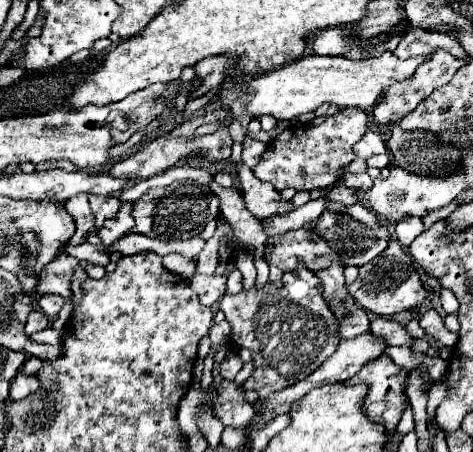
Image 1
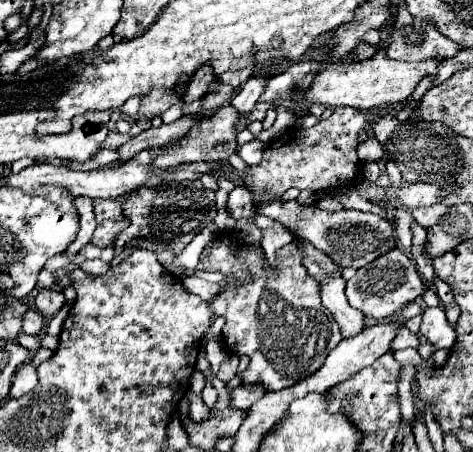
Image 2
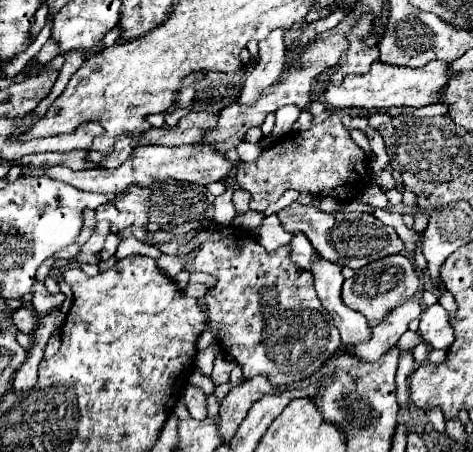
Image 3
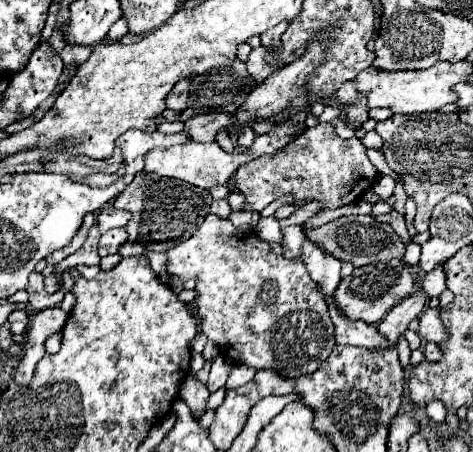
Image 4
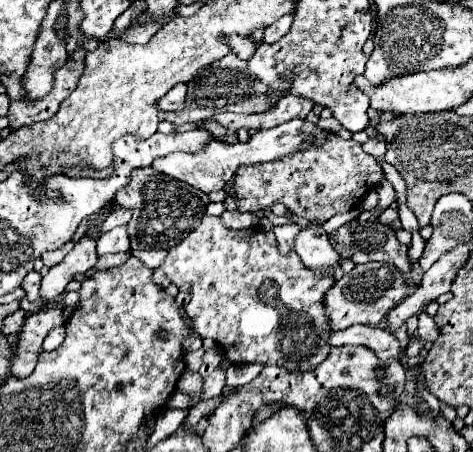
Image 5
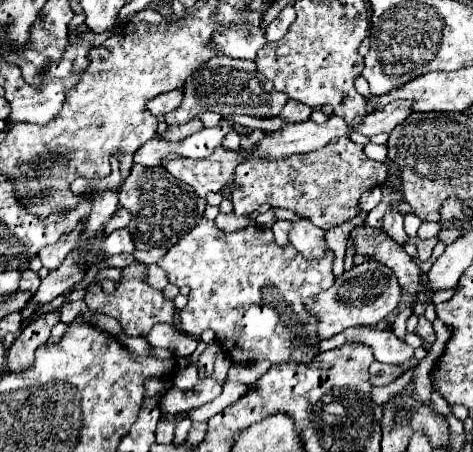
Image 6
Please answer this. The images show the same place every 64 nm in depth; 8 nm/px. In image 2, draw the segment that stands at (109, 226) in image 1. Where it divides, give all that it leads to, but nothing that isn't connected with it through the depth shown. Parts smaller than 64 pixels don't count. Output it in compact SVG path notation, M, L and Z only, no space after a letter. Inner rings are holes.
M124 218L120 222L100 222L98 228L94 230L94 236L92 236L90 242L96 244L96 246L100 246L100 248L104 248L104 246L112 244L114 238L116 238L116 234L120 230L124 230L126 226L130 226L130 220L128 218Z

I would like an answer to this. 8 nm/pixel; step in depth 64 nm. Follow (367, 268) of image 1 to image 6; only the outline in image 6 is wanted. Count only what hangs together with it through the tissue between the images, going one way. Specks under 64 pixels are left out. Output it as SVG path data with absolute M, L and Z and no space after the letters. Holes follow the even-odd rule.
M366 262L338 276L332 288L320 292L320 296L308 298L304 304L308 304L308 312L316 316L318 340L322 340L352 326L376 326L400 304L400 300L402 300L402 288L394 272L388 266Z

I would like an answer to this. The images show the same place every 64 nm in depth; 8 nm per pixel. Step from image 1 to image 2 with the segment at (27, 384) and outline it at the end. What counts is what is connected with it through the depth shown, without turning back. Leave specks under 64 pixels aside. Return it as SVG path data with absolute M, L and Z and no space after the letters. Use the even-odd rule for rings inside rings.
M22 364L18 370L16 370L16 376L12 380L12 390L10 390L10 396L16 398L16 396L24 396L28 394L34 386L36 386L36 366L32 364Z

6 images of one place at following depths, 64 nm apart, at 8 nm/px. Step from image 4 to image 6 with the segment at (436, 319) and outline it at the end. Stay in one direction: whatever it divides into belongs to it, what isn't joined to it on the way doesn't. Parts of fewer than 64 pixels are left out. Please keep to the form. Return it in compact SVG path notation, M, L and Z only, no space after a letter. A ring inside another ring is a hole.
M420 316L420 320L418 320L418 326L416 326L416 334L430 346L430 344L434 344L434 338L436 338L436 332L434 332L434 326L432 326L432 322L428 322L424 316Z

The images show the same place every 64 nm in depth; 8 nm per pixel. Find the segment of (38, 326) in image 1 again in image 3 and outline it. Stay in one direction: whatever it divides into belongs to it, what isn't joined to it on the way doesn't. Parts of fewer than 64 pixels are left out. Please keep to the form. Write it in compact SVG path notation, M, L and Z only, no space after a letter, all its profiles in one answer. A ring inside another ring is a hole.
M26 306L18 308L18 310L12 314L12 320L14 320L14 326L16 326L20 332L24 332L24 334L32 334L34 328L38 326L36 314L34 314L30 308L26 308Z

